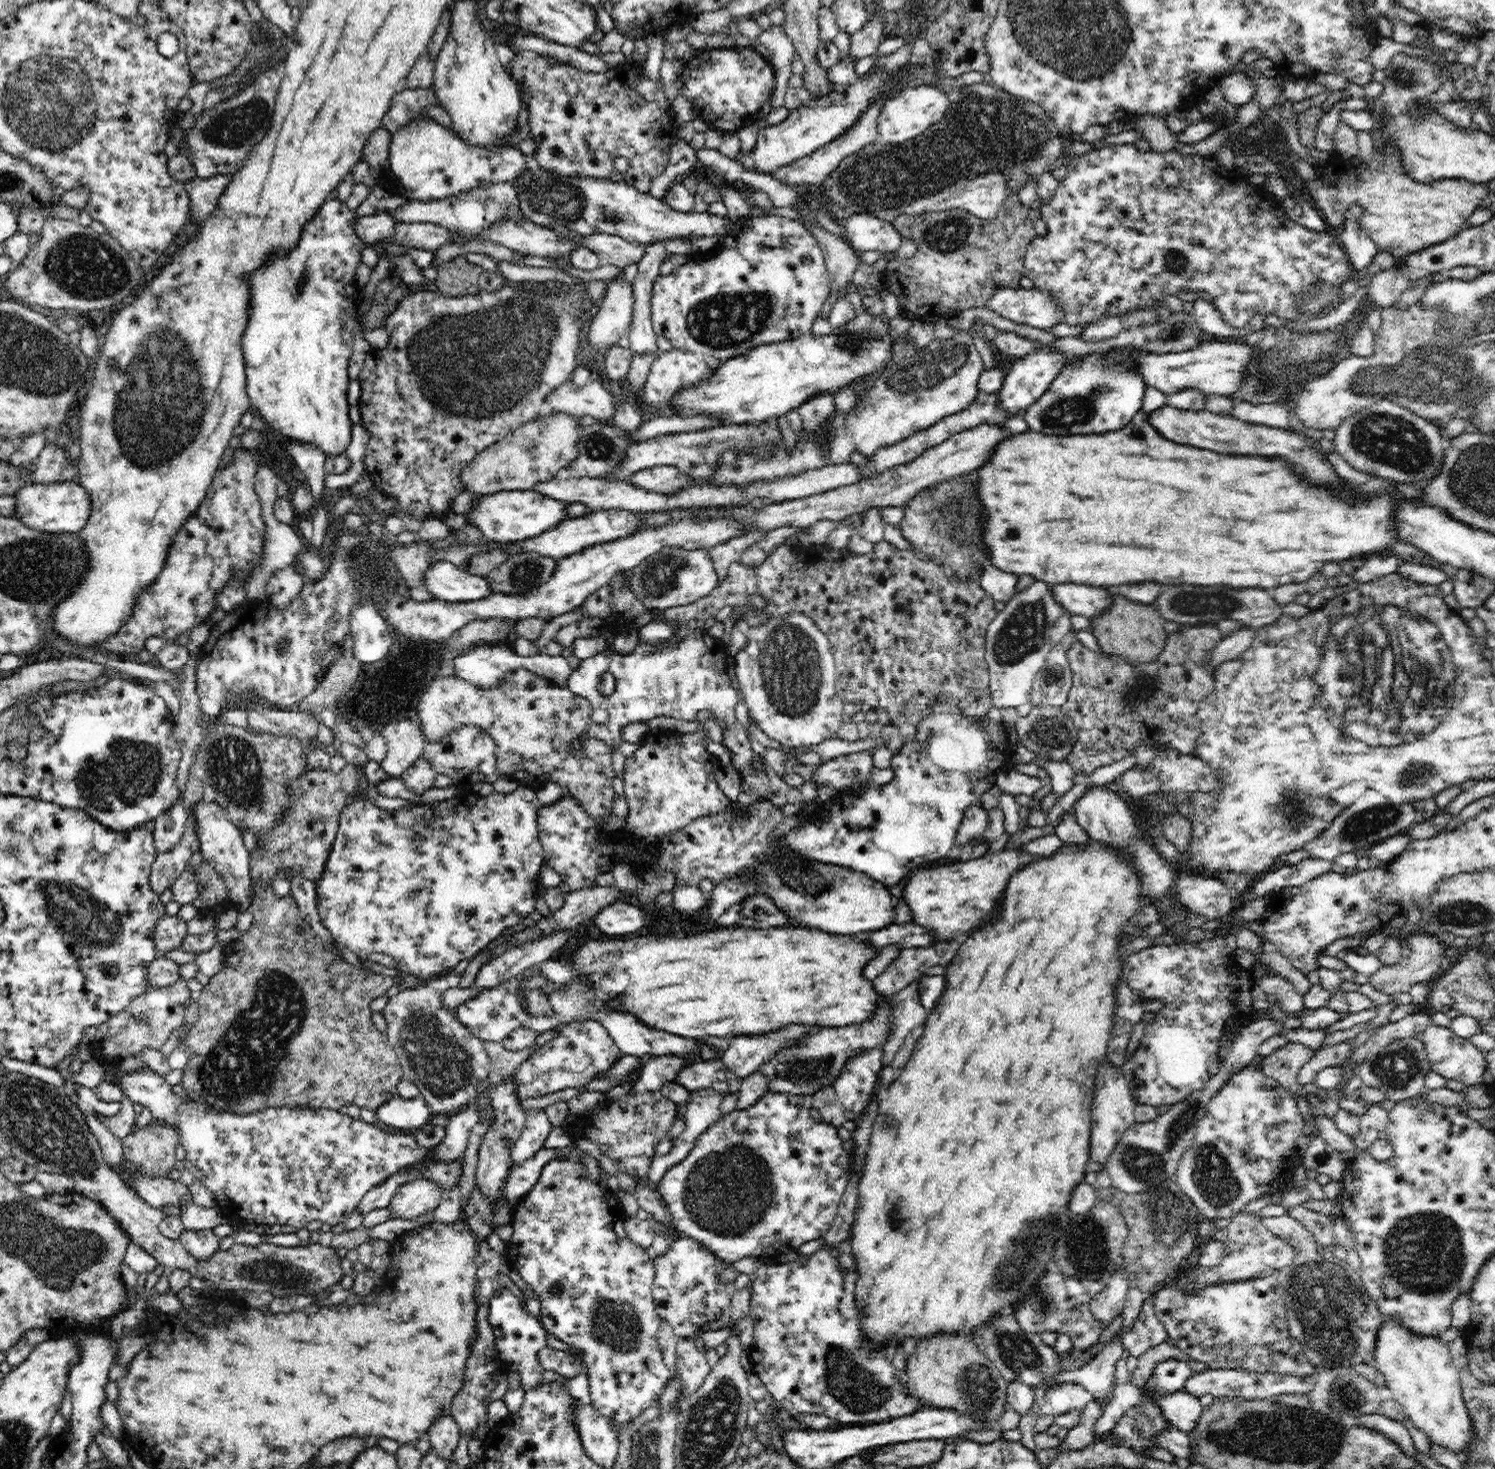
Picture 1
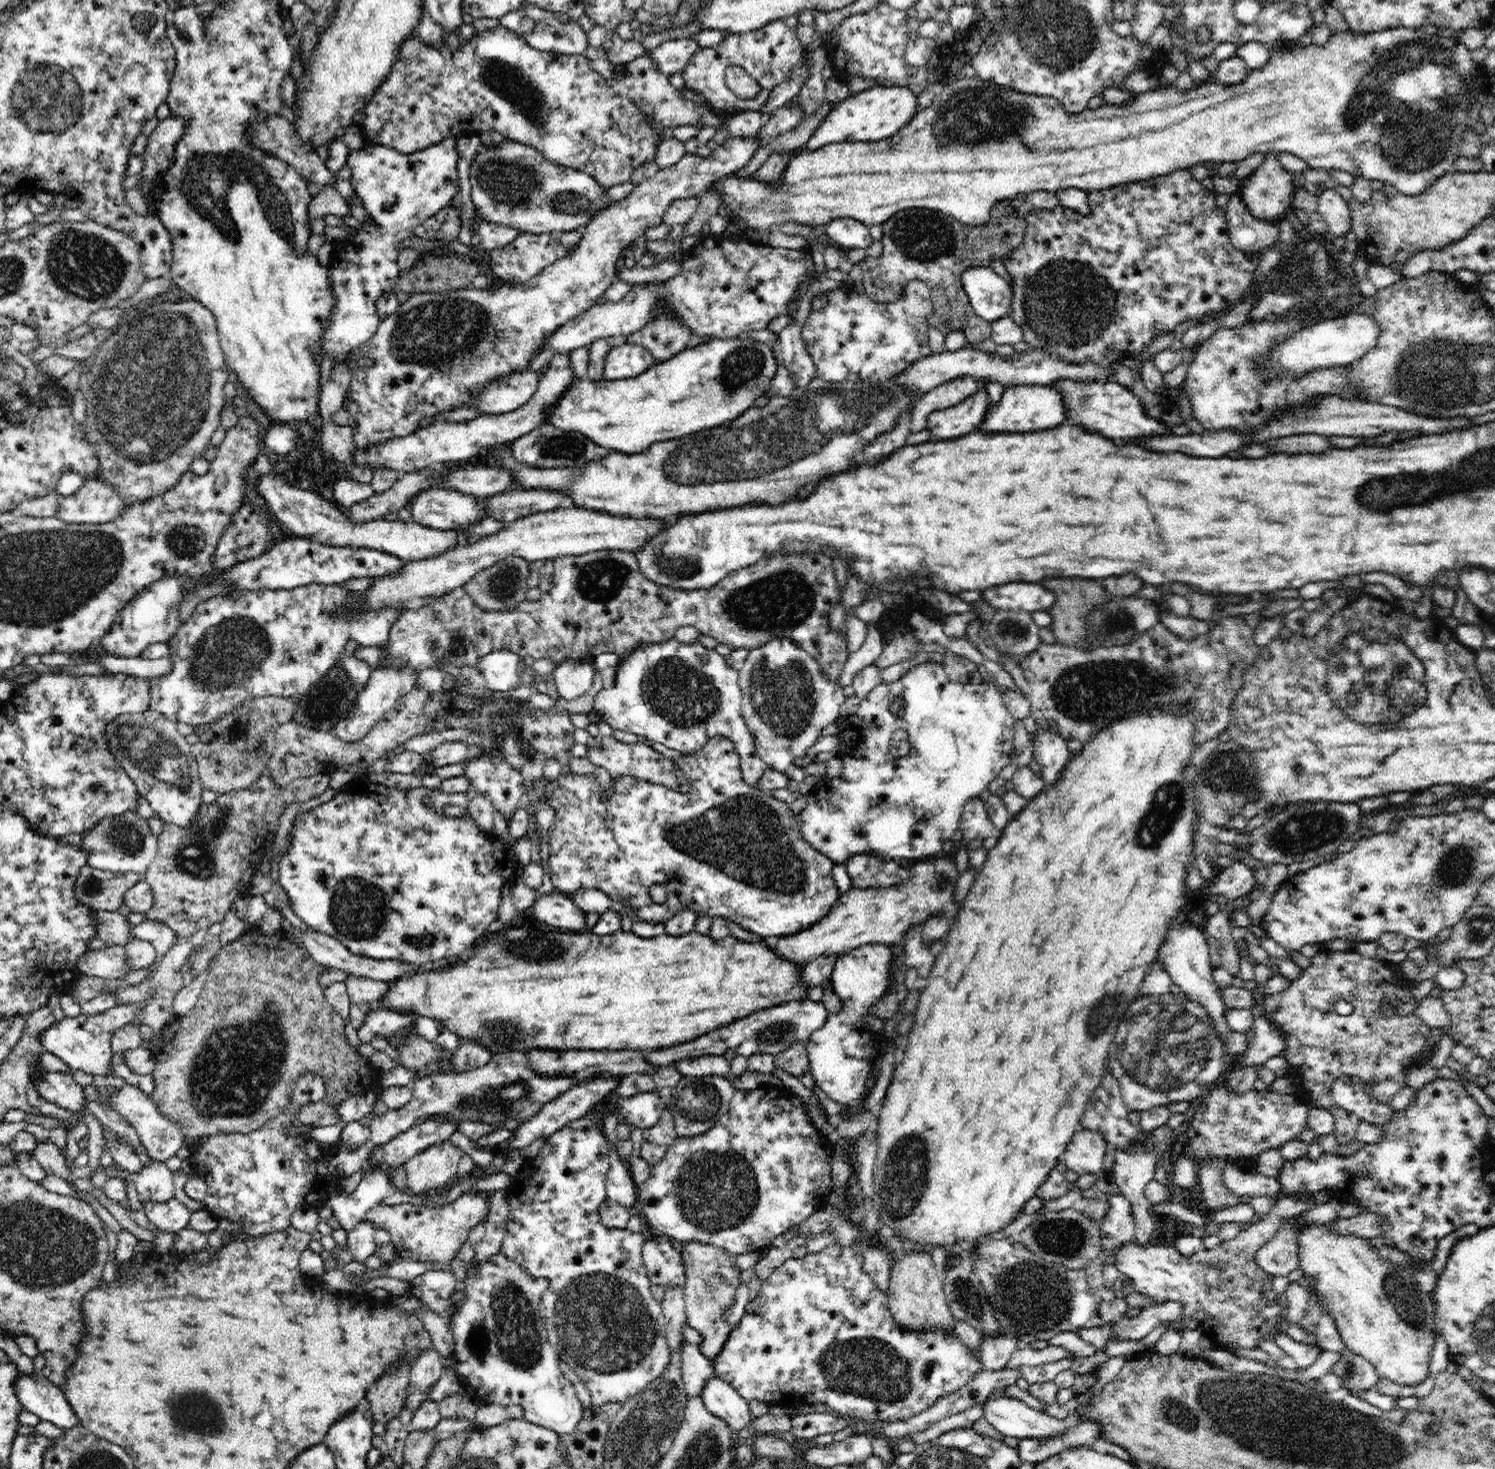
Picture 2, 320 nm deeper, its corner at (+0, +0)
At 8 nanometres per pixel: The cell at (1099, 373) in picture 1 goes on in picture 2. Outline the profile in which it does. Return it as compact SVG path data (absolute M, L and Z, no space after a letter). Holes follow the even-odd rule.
M1014 385L1007 387L1000 401L987 406L984 422L978 430L984 432L1036 432L1059 427L1068 422L1068 407L1064 395L1051 385Z

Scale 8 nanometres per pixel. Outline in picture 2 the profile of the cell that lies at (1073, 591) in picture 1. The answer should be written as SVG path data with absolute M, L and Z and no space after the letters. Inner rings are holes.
M1040 583L1003 584L1000 587L984 589L981 600L985 600L996 611L1018 610L1026 612L1046 611L1056 602L1053 592L1046 590Z

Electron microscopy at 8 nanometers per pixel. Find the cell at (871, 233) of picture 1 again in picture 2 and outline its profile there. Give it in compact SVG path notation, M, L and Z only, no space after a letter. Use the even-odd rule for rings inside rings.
M851 217L832 220L824 226L830 242L835 246L844 246L847 249L866 249L873 239L868 231L869 226L862 224Z

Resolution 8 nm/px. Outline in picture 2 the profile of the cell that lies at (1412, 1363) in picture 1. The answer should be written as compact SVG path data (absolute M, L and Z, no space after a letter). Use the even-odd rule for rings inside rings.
M1330 1223L1300 1225L1299 1231L1298 1249L1300 1250L1298 1251L1298 1268L1302 1270L1304 1278L1310 1279L1317 1298L1321 1298L1322 1304L1324 1304L1323 1314L1330 1314L1334 1318L1334 1324L1349 1352L1360 1355L1372 1363L1380 1379L1388 1379L1394 1384L1400 1384L1401 1387L1415 1387L1421 1384L1429 1376L1428 1368L1434 1361L1434 1348L1436 1345L1436 1336L1433 1332L1435 1327L1435 1304L1431 1299L1431 1293L1422 1291L1420 1285L1418 1285L1418 1282L1408 1270L1403 1270L1397 1264L1392 1264L1390 1260L1378 1257L1377 1248L1372 1246L1368 1239L1359 1238L1358 1236L1341 1236L1330 1229Z

